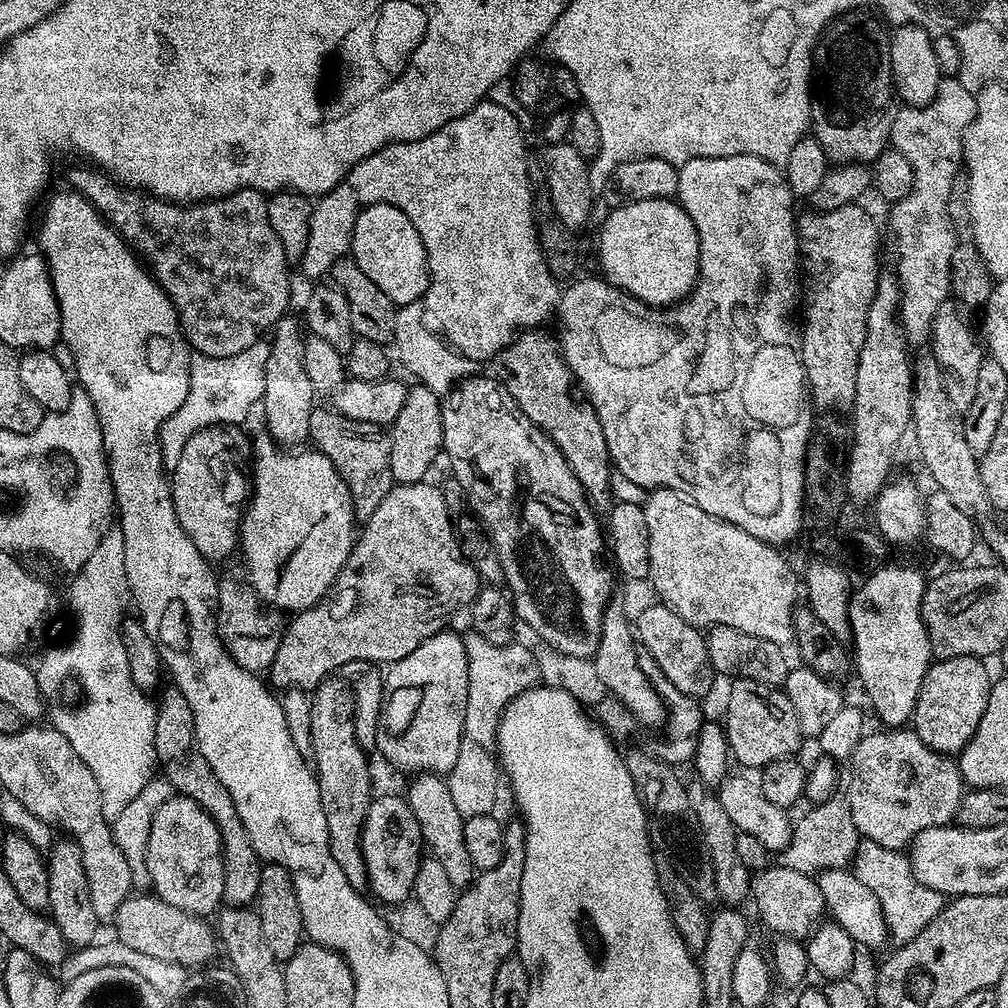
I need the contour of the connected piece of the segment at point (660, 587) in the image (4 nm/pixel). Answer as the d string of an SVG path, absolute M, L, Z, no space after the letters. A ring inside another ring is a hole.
M653 488L647 493L646 498L643 497L642 503L644 513L646 514L646 530L650 534L650 584L656 587L656 592L661 601L673 608L682 618L686 618L686 622L697 626L734 626L734 630L742 630L742 634L754 634L754 638L766 638L766 642L774 642L781 646L788 646L793 643L792 634L792 611L798 606L796 600L796 588L798 592L798 572L788 565L788 560L784 556L780 556L781 549L779 547L764 544L758 538L754 538L754 534L746 534L746 530L742 530L738 526L734 526L730 522L726 522L722 518L714 518L714 514L706 514L706 510L702 510L702 506L698 506L691 500L689 496L683 496L678 490L673 488Z

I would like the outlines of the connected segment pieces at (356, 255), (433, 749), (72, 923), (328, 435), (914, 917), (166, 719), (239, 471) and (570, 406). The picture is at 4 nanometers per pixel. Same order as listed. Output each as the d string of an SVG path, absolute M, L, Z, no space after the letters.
M370 204L361 207L354 222L354 234L350 249L351 259L362 269L362 274L386 294L397 306L423 301L424 291L428 289L428 259L414 230L414 222L389 204Z
M445 630L426 638L418 650L387 669L375 751L407 774L448 773L458 762L460 742L464 739L467 689L464 636Z
M60 838L47 853L48 873L50 874L50 918L58 926L65 945L76 950L84 950L102 928L102 921L94 914L94 902L90 902L90 886L86 870L82 866L82 850L71 838Z
M316 406L310 414L308 440L316 443L313 444L315 451L326 454L326 458L334 462L350 492L357 521L368 521L370 514L378 510L378 502L382 502L382 498L386 498L388 491L394 487L390 470L392 442L389 433L381 425L351 420L331 407Z
M862 838L852 863L852 871L882 906L884 923L889 934L901 944L919 934L941 911L946 900L940 892L918 882L911 859L899 849L878 846L876 842Z
M175 686L166 688L159 693L160 700L158 699L156 704L154 722L156 763L162 776L172 784L179 795L198 802L202 810L206 810L206 814L214 818L214 826L218 826L224 863L222 901L230 908L247 908L255 901L258 894L258 881L262 879L261 858L250 842L250 834L246 834L246 826L242 826L242 818L238 818L238 810L234 810L234 798L230 798L230 790L226 790L226 786L218 782L214 770L196 749L194 714L190 714L190 702L182 698L182 694Z
M230 424L202 429L186 443L178 466L170 472L174 514L178 514L178 522L182 522L182 530L186 530L190 542L210 562L224 560L238 548L242 513L250 496L250 480L246 475L250 440L244 437L242 429Z
M525 330L521 332L516 339L509 342L495 356L495 379L504 385L504 388L514 398L514 402L518 402L522 414L526 414L526 418L530 418L530 422L534 422L534 426L541 428L552 439L554 446L558 446L558 450L562 450L570 470L574 470L578 482L582 482L584 493L588 495L593 505L601 506L600 504L604 503L604 505L607 505L609 503L608 491L612 488L614 469L606 446L606 434L602 434L602 422L598 422L598 414L594 410L594 406L584 395L584 389L577 384L570 366L564 360L563 354L560 353L557 337L553 333L551 336L548 332L540 331L544 330Z

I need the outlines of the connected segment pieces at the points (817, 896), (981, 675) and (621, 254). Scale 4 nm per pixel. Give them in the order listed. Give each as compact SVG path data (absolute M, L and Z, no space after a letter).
M769 866L763 872L753 875L750 900L751 903L756 903L756 912L760 915L761 922L770 931L776 932L772 934L777 937L788 936L798 941L803 941L821 923L826 912L822 890L818 890L815 879L806 873L781 866Z
M959 656L949 660L937 659L929 667L910 721L918 738L922 738L926 746L941 754L959 754L968 745L974 730L978 730L978 722L982 722L982 714L986 714L986 702L994 683L993 677L988 677L988 668L984 664L987 663L979 656Z
M675 199L621 203L600 228L603 279L628 292L649 308L667 309L687 297L700 276L698 230Z

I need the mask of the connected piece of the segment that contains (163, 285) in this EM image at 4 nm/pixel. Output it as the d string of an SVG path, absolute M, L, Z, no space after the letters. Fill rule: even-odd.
M95 167L72 168L68 172L68 180L73 189L89 200L100 211L101 216L115 228L116 233L128 243L128 247L141 257L153 276L155 276L160 289L170 298L180 315L180 326L184 330L184 336L189 345L195 351L204 355L212 355L214 358L225 358L226 355L239 354L252 346L264 336L263 332L271 329L289 311L288 308L288 268L290 261L282 250L282 242L278 242L278 234L274 234L274 226L270 226L270 214L268 213L268 196L253 188L243 188L237 192L231 192L229 196L219 196L217 200L205 200L199 204L173 204L170 200L162 200L151 192L145 192L139 188L130 188L116 183L107 172Z

